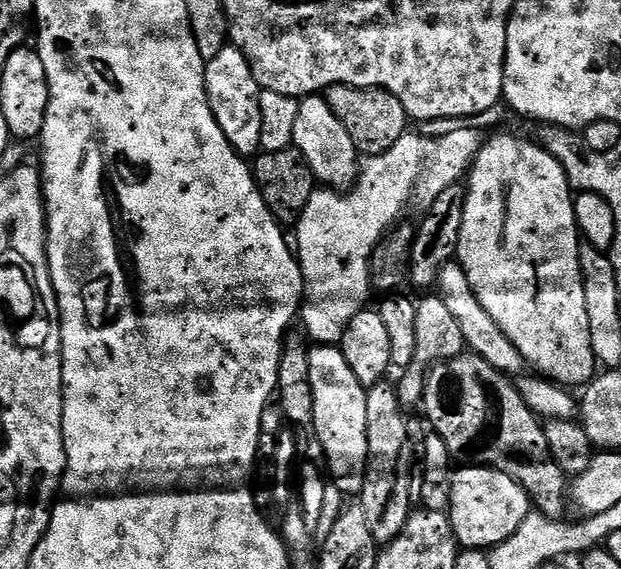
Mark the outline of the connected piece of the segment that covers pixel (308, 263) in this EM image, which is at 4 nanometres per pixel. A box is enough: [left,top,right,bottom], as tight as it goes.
[295,125,483,346]

